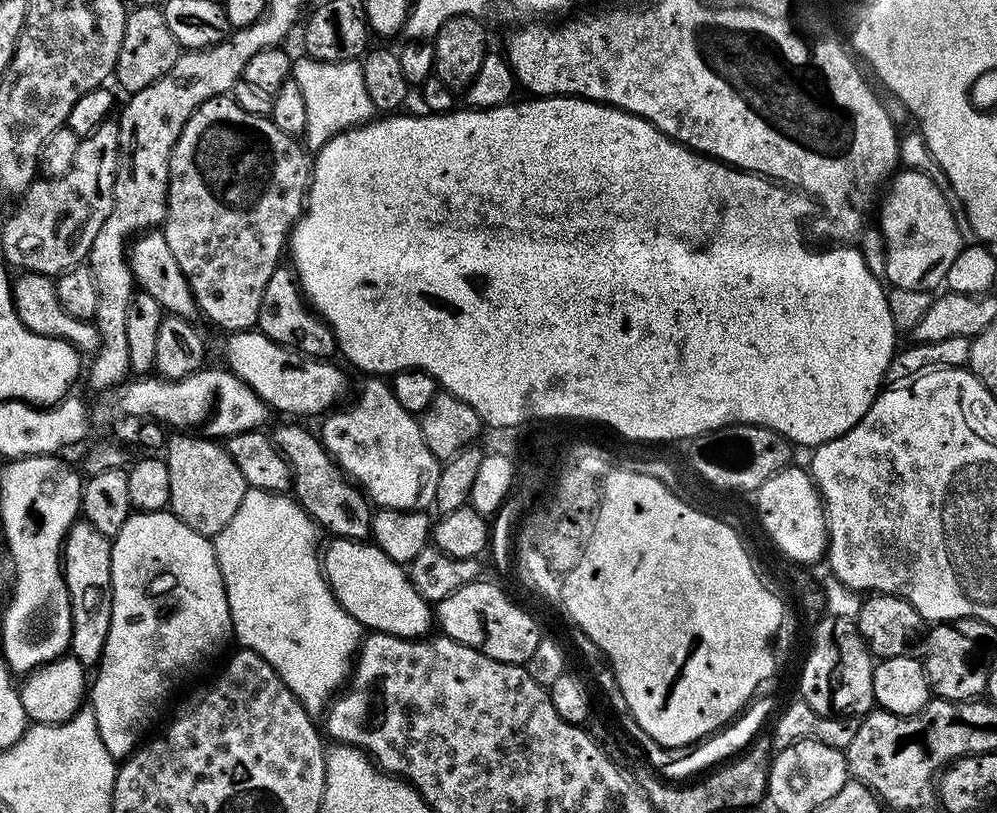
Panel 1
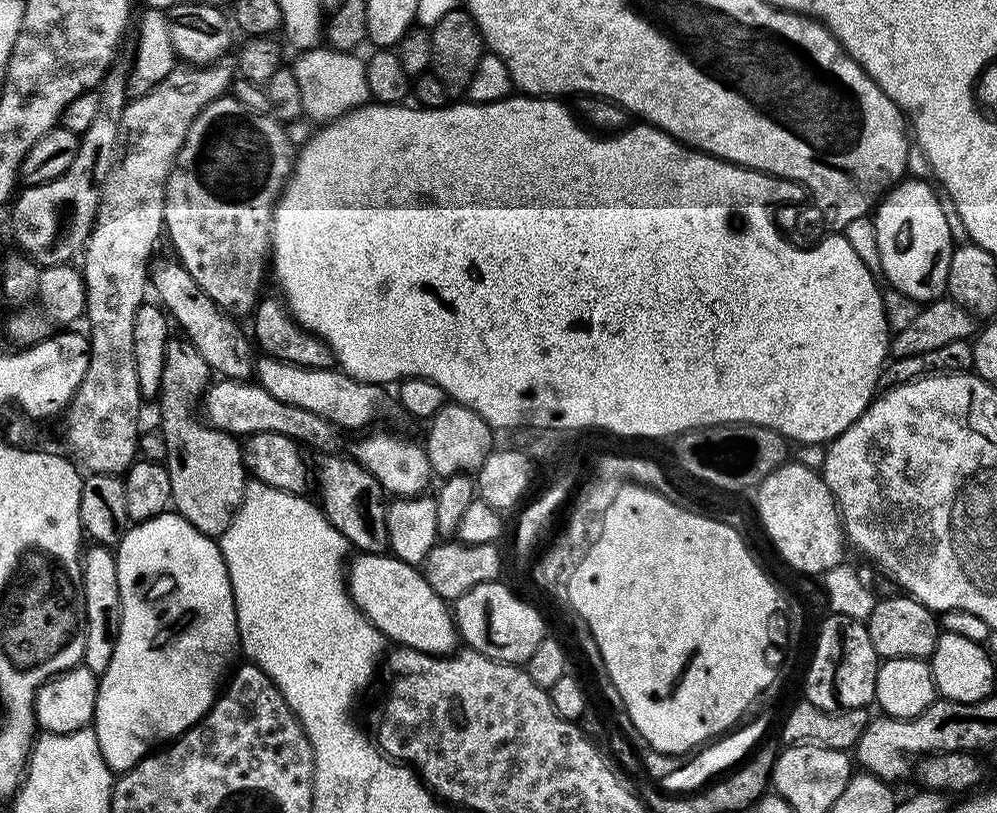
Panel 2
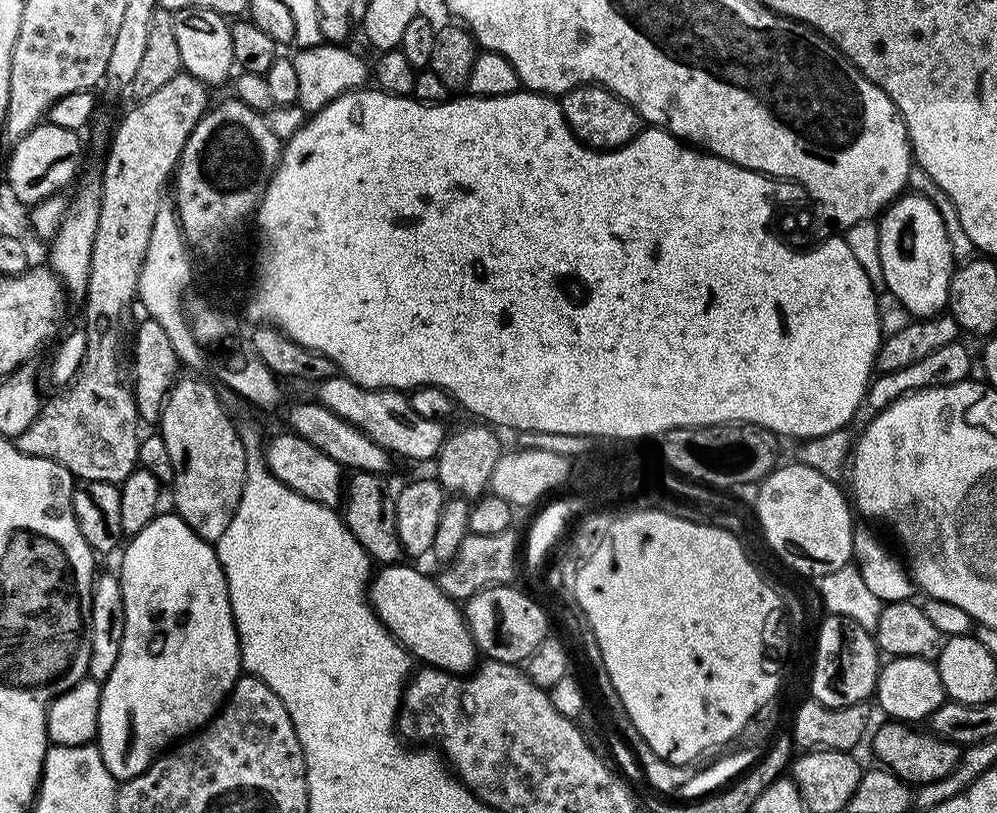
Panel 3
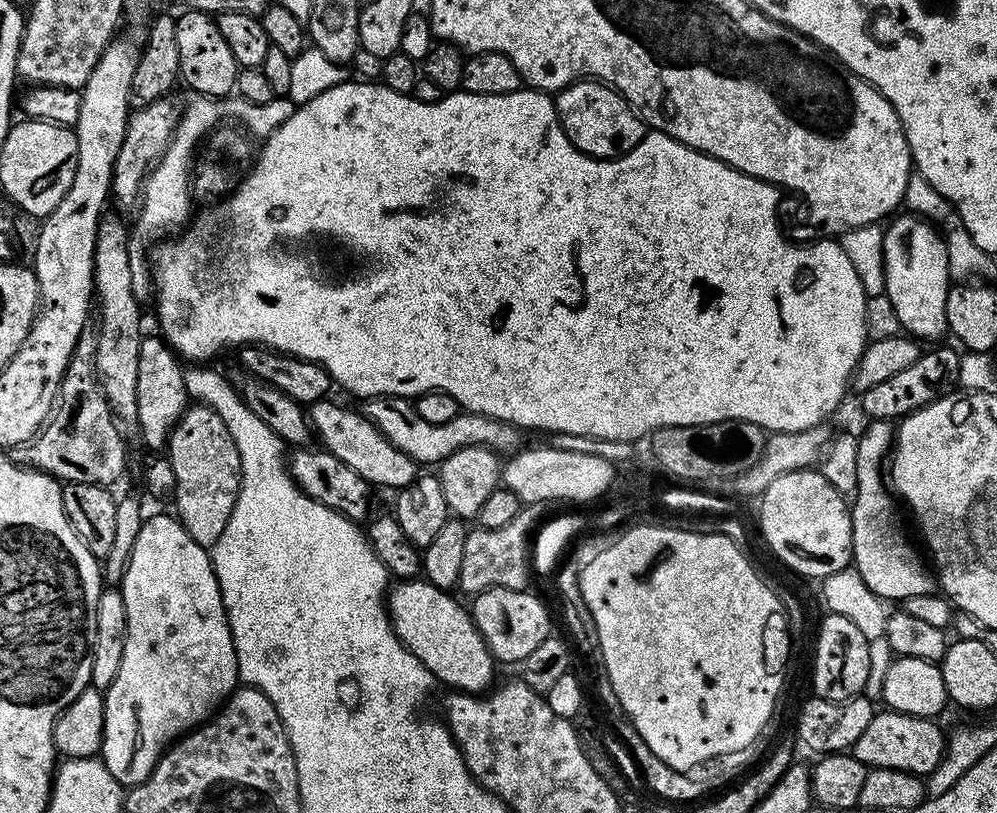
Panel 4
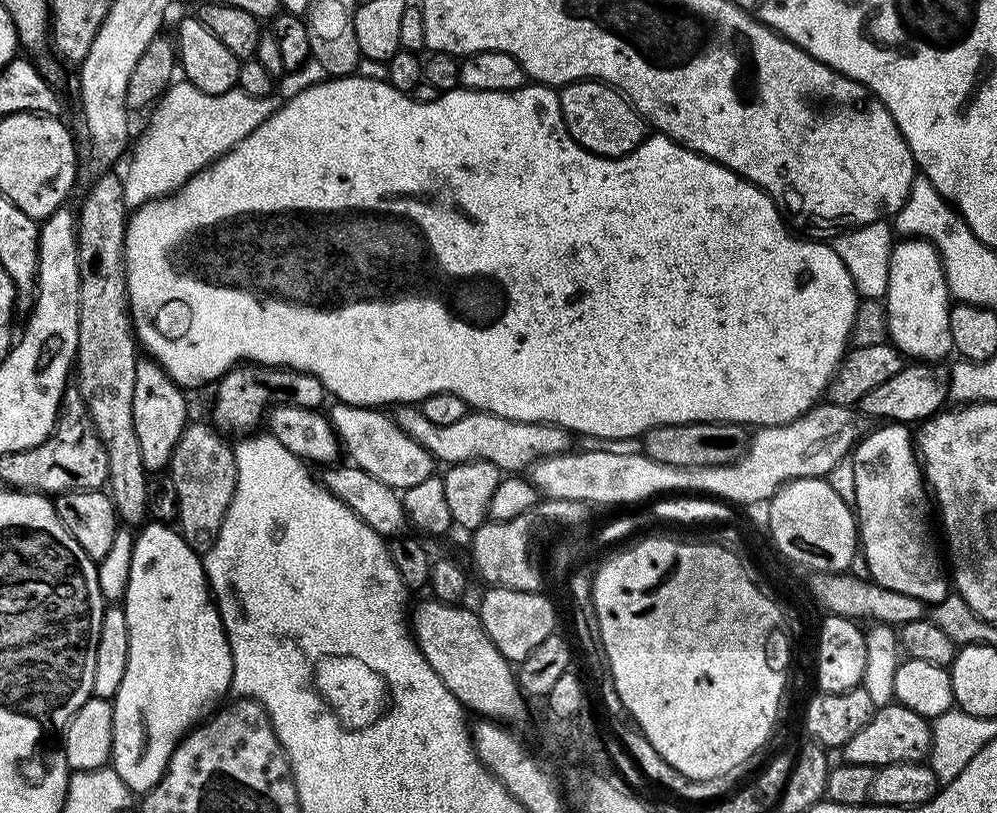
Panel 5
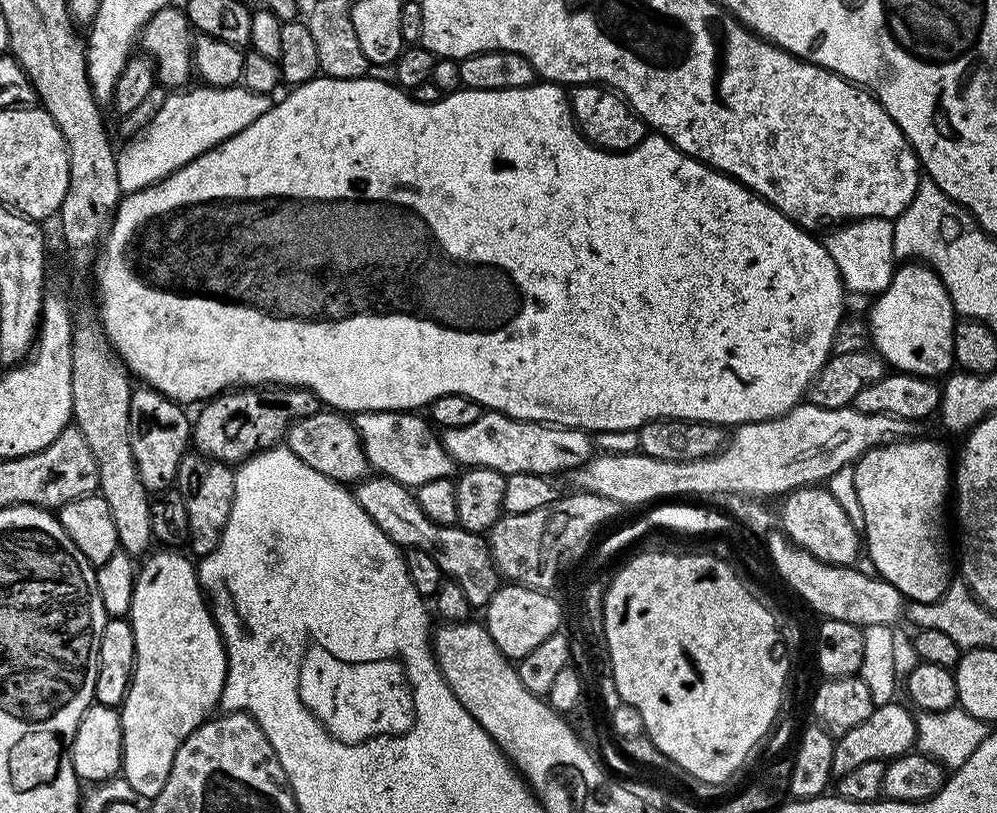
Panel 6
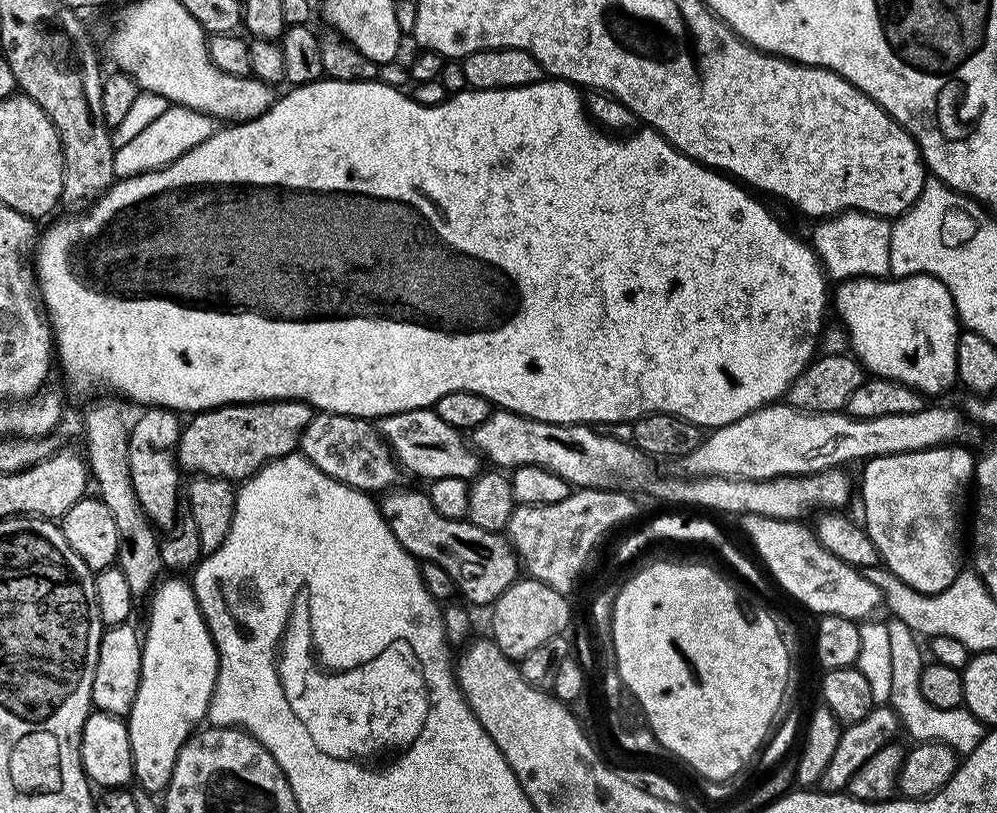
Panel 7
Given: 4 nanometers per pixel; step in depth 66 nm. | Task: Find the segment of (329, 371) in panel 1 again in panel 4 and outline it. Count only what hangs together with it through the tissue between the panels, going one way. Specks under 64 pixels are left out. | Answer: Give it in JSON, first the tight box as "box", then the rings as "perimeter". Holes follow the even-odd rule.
{"box":[362,396,521,466],"perimeter":[[[369,396],[363,401],[362,411],[364,416],[370,423],[383,434],[383,436],[394,446],[398,446],[398,450],[402,450],[404,454],[416,461],[417,465],[432,464],[439,466],[443,460],[450,458],[450,454],[454,454],[454,450],[462,450],[466,446],[478,446],[481,444],[483,448],[491,448],[497,454],[512,454],[521,447],[520,436],[521,429],[514,424],[507,424],[501,420],[495,420],[489,416],[483,416],[477,412],[461,411],[460,415],[450,418],[450,422],[442,422],[439,426],[434,426],[434,422],[425,422],[423,418],[418,418],[415,403],[411,399],[403,396]]]}

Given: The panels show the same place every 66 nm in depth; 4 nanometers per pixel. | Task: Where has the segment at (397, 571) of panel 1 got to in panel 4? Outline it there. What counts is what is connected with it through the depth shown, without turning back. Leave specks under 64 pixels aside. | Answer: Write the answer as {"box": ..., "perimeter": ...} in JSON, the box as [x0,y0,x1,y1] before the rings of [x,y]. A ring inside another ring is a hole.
{"box":[386,578,494,693],"perimeter":[[[423,578],[397,583],[386,597],[388,617],[392,619],[396,637],[410,650],[410,654],[414,654],[414,658],[418,658],[418,662],[422,662],[422,666],[426,666],[426,670],[430,670],[433,681],[440,683],[441,680],[442,683],[449,684],[447,686],[449,689],[457,692],[487,693],[494,684],[492,681],[494,657],[484,645],[482,634],[472,620],[471,611],[465,605],[463,608],[452,595],[451,591],[429,584]]]}

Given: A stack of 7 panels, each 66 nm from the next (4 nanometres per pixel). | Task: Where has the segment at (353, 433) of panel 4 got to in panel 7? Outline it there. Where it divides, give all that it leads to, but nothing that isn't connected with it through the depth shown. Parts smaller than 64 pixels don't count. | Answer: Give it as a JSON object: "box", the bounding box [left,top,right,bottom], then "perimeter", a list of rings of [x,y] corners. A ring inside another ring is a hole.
{"box":[378,408,482,482],"perimeter":[[[432,408],[395,412],[393,416],[383,417],[378,427],[401,469],[405,473],[413,472],[414,475],[421,476],[424,482],[438,478],[462,478],[471,481],[482,471],[482,460],[476,449],[457,428],[446,426],[446,422],[442,422],[442,418],[438,418]]]}

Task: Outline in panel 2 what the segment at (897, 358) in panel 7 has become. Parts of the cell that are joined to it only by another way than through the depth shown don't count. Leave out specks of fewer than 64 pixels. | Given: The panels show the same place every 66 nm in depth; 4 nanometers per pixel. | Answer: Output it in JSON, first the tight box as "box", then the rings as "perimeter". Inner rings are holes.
{"box":[874,178,954,302],"perimeter":[[[908,178],[895,185],[881,199],[874,209],[874,223],[878,234],[878,254],[882,258],[884,280],[891,287],[902,290],[906,298],[914,298],[918,302],[939,300],[945,295],[948,286],[948,271],[954,241],[950,234],[950,225],[946,222],[946,214],[942,214],[940,196],[928,185],[924,178]]]}

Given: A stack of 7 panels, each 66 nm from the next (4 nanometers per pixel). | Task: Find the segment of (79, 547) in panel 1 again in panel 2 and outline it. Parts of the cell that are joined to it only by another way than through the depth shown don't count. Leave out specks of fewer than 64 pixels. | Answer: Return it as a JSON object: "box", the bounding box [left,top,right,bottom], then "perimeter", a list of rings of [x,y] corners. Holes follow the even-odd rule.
{"box":[80,546,122,677],"perimeter":[[[88,546],[83,549],[80,583],[84,594],[84,658],[83,667],[100,677],[110,666],[114,642],[118,642],[118,626],[122,618],[122,602],[118,594],[118,570],[113,549],[108,546]]]}

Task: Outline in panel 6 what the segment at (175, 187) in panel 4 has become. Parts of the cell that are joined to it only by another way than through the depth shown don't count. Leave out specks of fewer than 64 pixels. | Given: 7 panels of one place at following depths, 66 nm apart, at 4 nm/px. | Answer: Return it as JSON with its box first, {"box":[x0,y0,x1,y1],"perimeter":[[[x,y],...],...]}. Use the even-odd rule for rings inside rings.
{"box":[116,86,274,193],"perimeter":[[[158,86],[150,90],[150,95],[135,110],[130,110],[130,114],[119,121],[122,131],[137,131],[125,142],[124,149],[121,147],[116,154],[121,193],[137,192],[165,180],[170,174],[182,170],[182,166],[194,162],[194,158],[246,130],[246,126],[269,112],[274,103],[272,96],[254,94],[243,86],[192,87],[169,91],[164,100],[165,89]]]}

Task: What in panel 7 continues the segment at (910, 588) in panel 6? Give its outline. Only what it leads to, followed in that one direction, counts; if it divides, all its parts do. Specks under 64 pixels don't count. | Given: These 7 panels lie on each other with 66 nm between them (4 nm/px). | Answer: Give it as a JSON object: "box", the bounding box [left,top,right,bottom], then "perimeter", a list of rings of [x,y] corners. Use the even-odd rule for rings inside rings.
{"box":[858,446,977,595],"perimeter":[[[941,446],[938,448],[927,448],[926,450],[918,450],[917,452],[907,452],[906,454],[890,454],[889,456],[875,456],[874,459],[867,461],[863,465],[864,473],[861,474],[860,480],[858,476],[858,500],[864,503],[864,520],[862,519],[862,527],[868,533],[869,538],[874,542],[876,547],[876,555],[882,561],[884,567],[893,572],[897,578],[901,579],[906,586],[910,586],[915,591],[920,591],[924,595],[938,594],[944,591],[962,571],[960,564],[960,515],[964,512],[964,495],[969,495],[970,485],[974,480],[976,471],[977,457],[971,456],[964,446]]]}

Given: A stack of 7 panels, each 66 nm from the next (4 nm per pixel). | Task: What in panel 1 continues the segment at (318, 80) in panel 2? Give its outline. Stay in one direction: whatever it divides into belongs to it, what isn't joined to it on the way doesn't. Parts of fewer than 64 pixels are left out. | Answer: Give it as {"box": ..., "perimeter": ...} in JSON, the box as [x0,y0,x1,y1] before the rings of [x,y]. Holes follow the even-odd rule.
{"box":[291,56,375,152],"perimeter":[[[309,56],[293,61],[291,79],[298,82],[306,103],[305,147],[312,152],[320,150],[330,137],[348,128],[367,123],[375,115],[375,108],[363,83],[360,61],[347,60],[328,63]]]}

